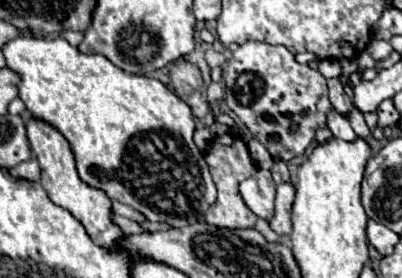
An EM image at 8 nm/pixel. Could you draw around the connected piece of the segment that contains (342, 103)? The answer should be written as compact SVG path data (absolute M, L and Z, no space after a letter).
M340 78L328 80L328 88L330 88L330 102L340 114L346 114L346 112L350 112L354 108L352 100L344 92L344 84L340 82Z

